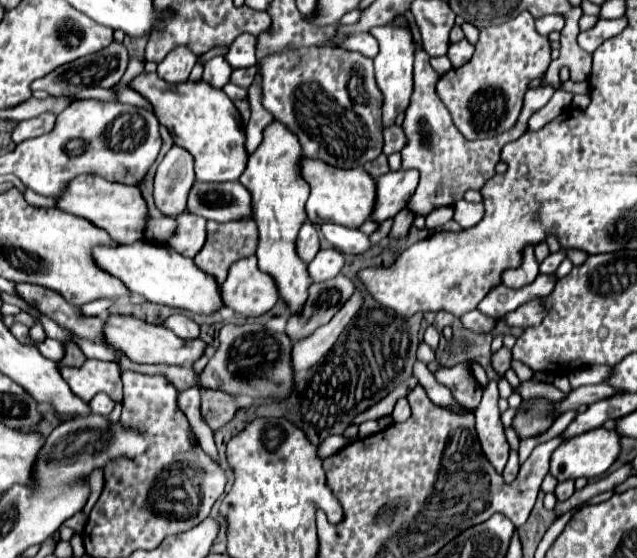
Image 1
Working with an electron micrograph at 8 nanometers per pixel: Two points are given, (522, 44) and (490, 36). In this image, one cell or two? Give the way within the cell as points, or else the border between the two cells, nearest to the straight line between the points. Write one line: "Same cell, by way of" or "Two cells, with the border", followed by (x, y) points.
Same cell, by way of (507, 33)

